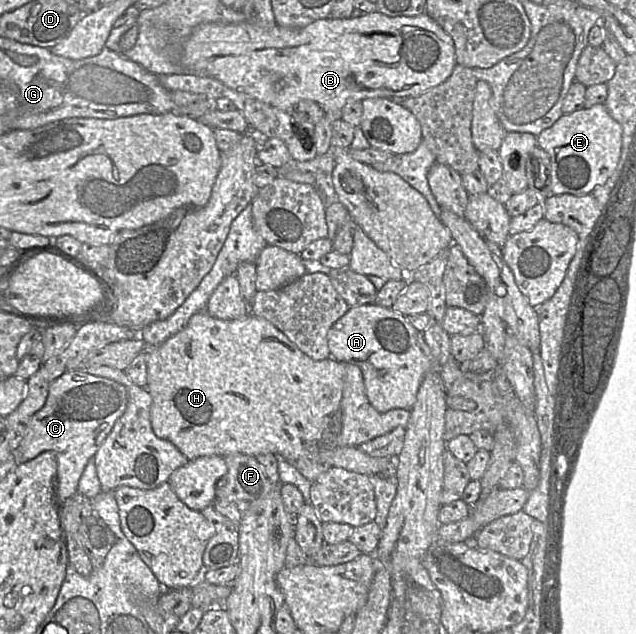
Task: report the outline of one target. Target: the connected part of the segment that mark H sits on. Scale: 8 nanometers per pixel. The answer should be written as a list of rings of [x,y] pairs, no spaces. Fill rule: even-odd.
[[[205,310],[195,314],[191,317],[188,324],[184,329],[178,332],[176,335],[172,336],[164,343],[155,348],[149,348],[149,361],[148,361],[148,384],[146,389],[149,391],[152,397],[152,407],[151,407],[151,426],[155,435],[164,440],[168,440],[173,443],[187,458],[189,461],[195,460],[203,456],[227,456],[229,454],[240,453],[251,456],[258,456],[262,454],[275,454],[279,459],[285,459],[287,461],[294,461],[299,458],[309,458],[316,461],[319,453],[322,450],[335,450],[335,442],[341,431],[341,401],[343,397],[343,388],[346,377],[346,367],[345,363],[339,362],[333,358],[327,358],[323,360],[313,360],[305,353],[303,353],[293,342],[291,342],[288,337],[277,329],[272,323],[264,318],[256,317],[252,314],[248,314],[246,317],[237,320],[221,320],[210,316]]]

